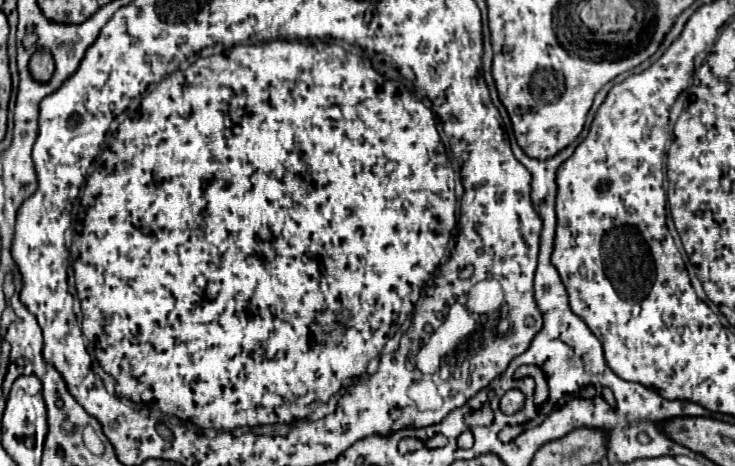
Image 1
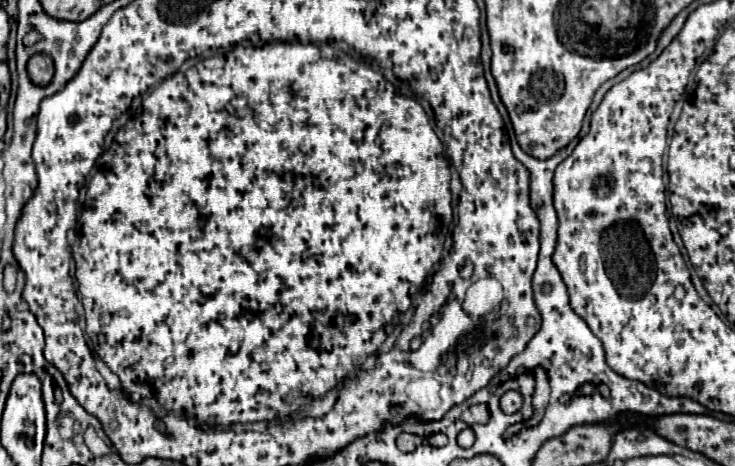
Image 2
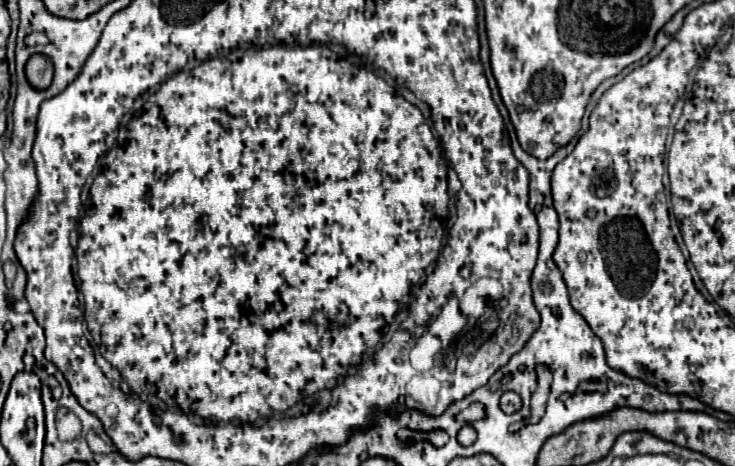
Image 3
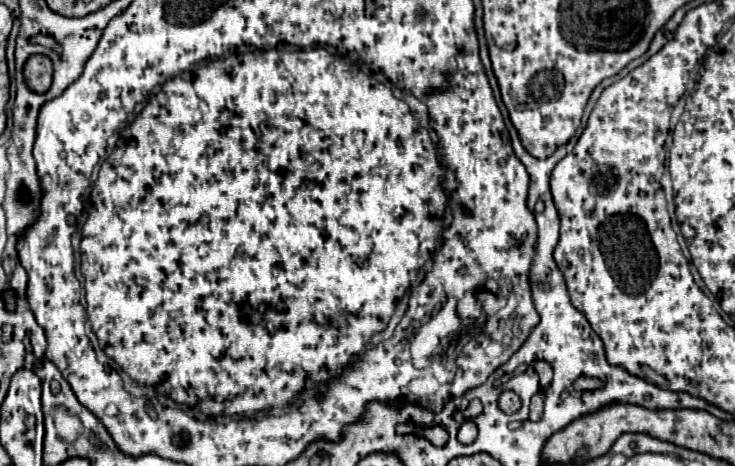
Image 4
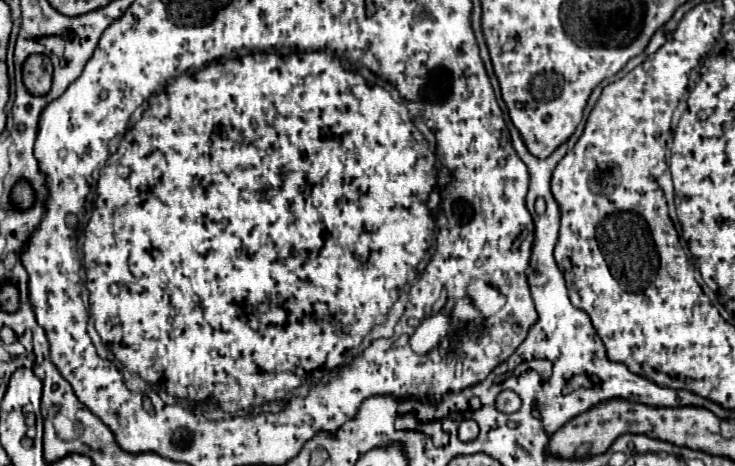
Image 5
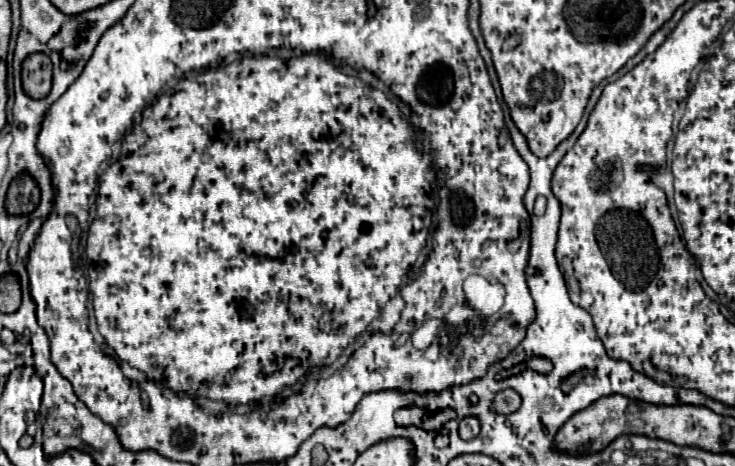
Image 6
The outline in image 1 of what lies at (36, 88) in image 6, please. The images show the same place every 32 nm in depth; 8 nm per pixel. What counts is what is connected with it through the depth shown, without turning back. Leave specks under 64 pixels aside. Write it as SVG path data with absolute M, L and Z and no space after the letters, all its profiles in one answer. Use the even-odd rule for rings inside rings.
M36 50L30 58L30 74L38 82L48 82L54 72L54 58L48 50Z

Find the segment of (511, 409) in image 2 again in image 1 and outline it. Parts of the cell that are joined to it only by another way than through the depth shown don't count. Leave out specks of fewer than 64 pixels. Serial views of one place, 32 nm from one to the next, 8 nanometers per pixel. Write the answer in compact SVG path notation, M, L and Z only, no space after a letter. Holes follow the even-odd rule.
M508 390L502 396L502 400L500 400L500 408L502 408L504 414L514 414L514 412L518 412L524 406L524 402L526 402L524 392L520 392L520 390Z

